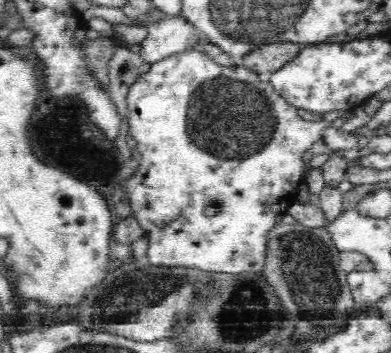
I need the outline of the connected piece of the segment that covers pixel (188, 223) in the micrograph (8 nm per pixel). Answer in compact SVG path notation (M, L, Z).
M194 49L188 53L172 55L159 62L150 63L150 70L139 75L134 83L130 84L127 93L126 105L129 109L130 135L137 144L137 150L142 155L140 171L132 184L128 185L130 194L131 212L141 224L142 229L148 235L148 249L145 260L158 267L183 267L206 271L210 274L219 273L242 273L242 271L260 271L264 265L264 240L266 232L277 224L276 217L286 213L296 198L298 187L305 182L309 175L310 166L302 161L303 154L312 145L322 139L327 130L332 128L336 121L352 121L358 115L354 110L338 110L324 113L320 121L307 121L298 115L297 107L288 103L268 82L245 67L238 69L224 69L208 59L201 51Z

